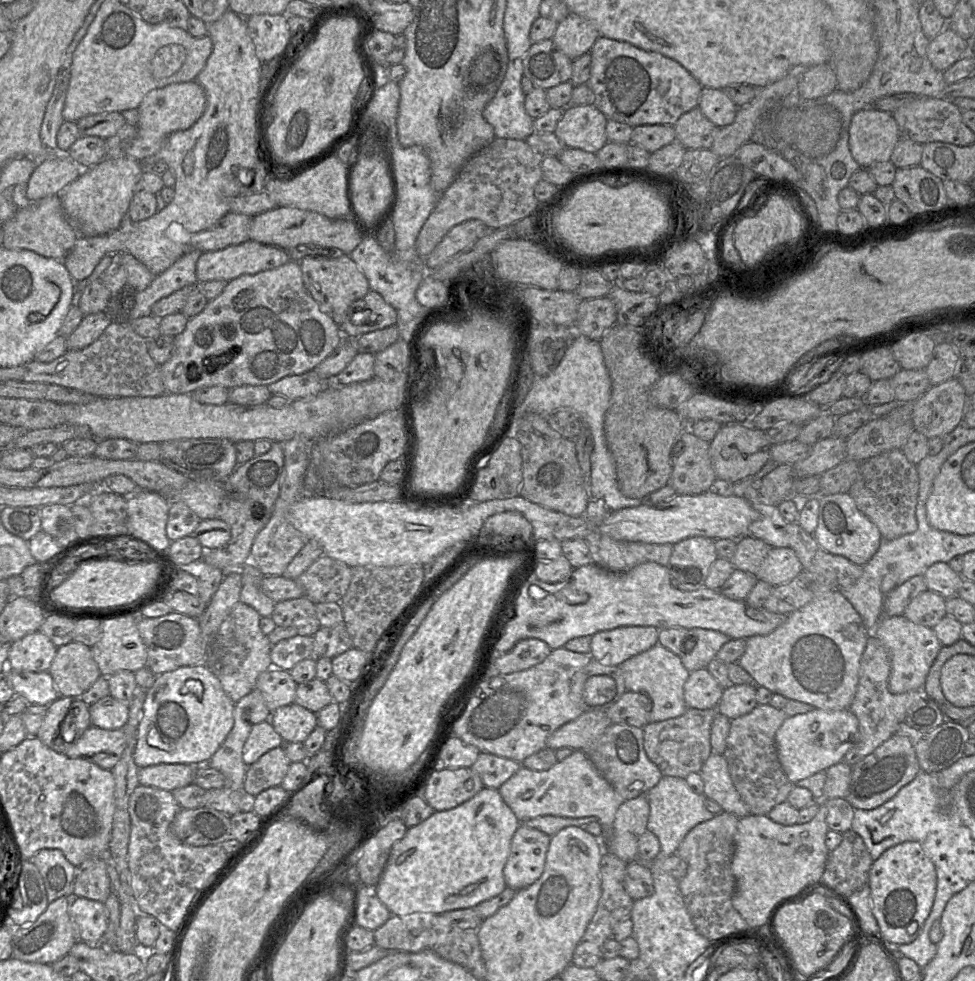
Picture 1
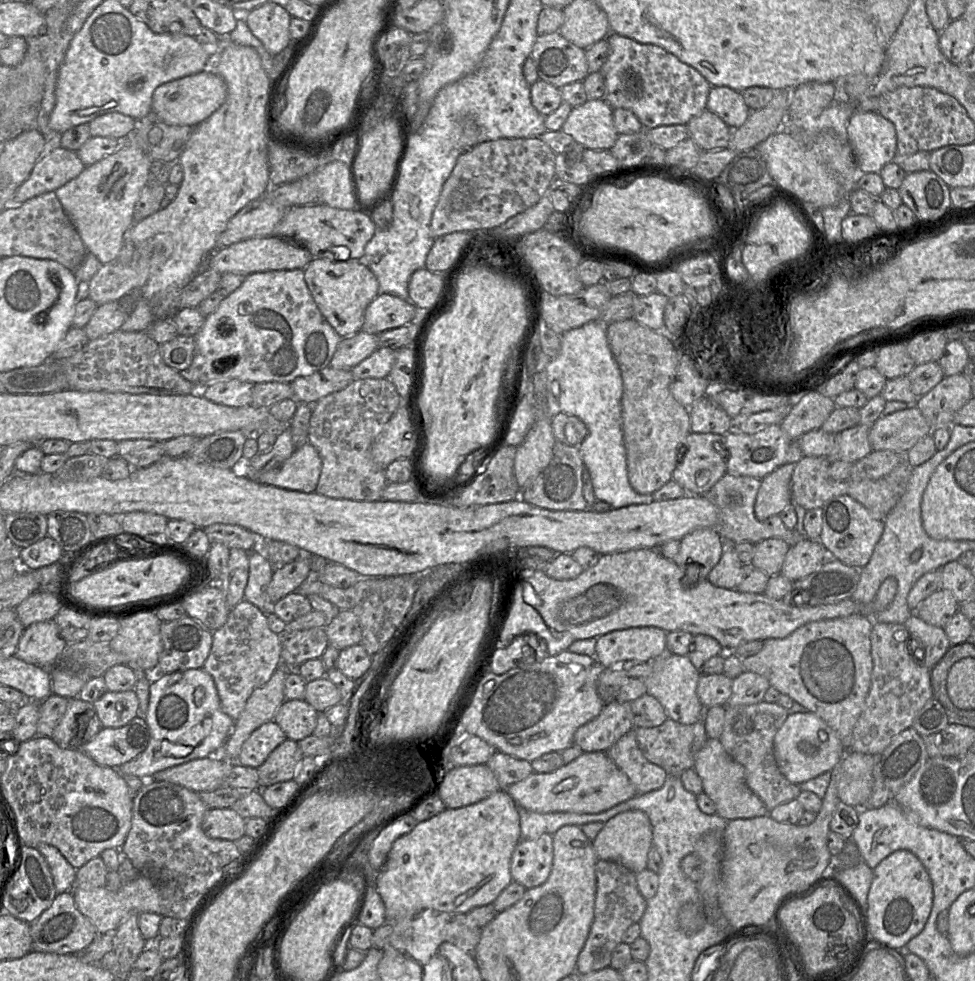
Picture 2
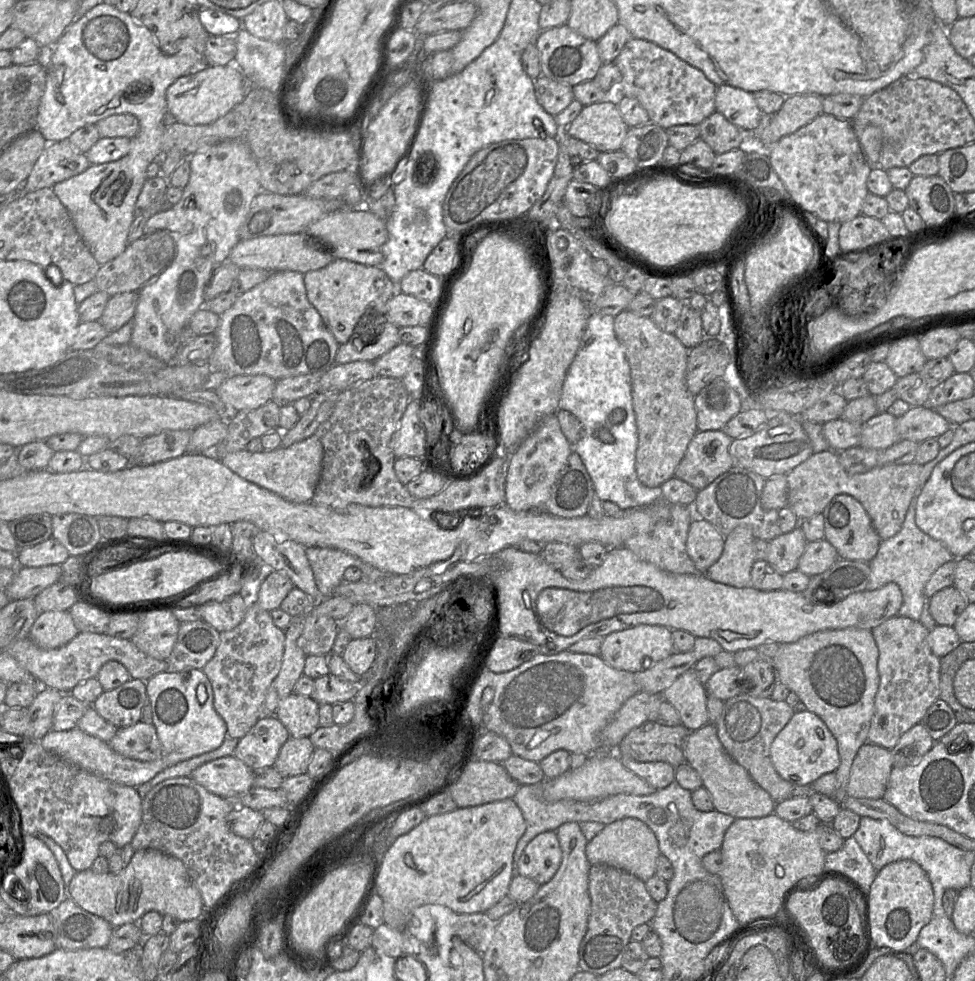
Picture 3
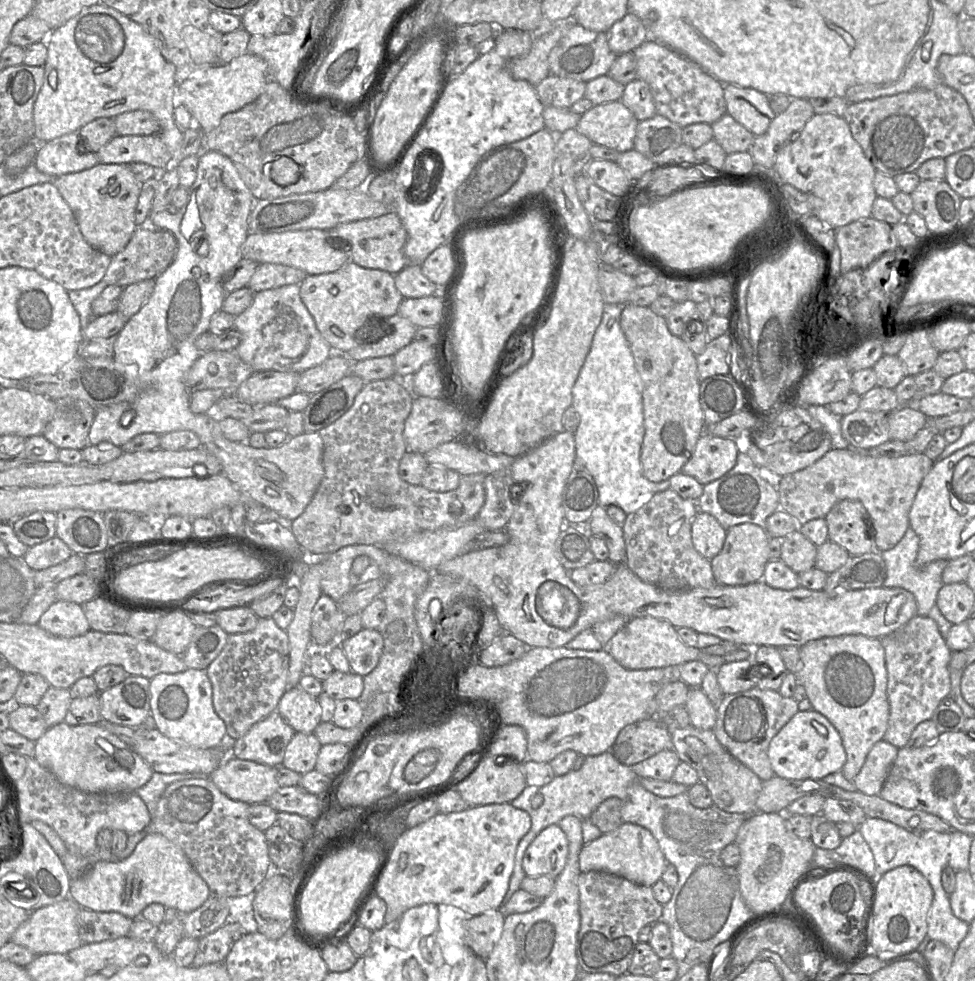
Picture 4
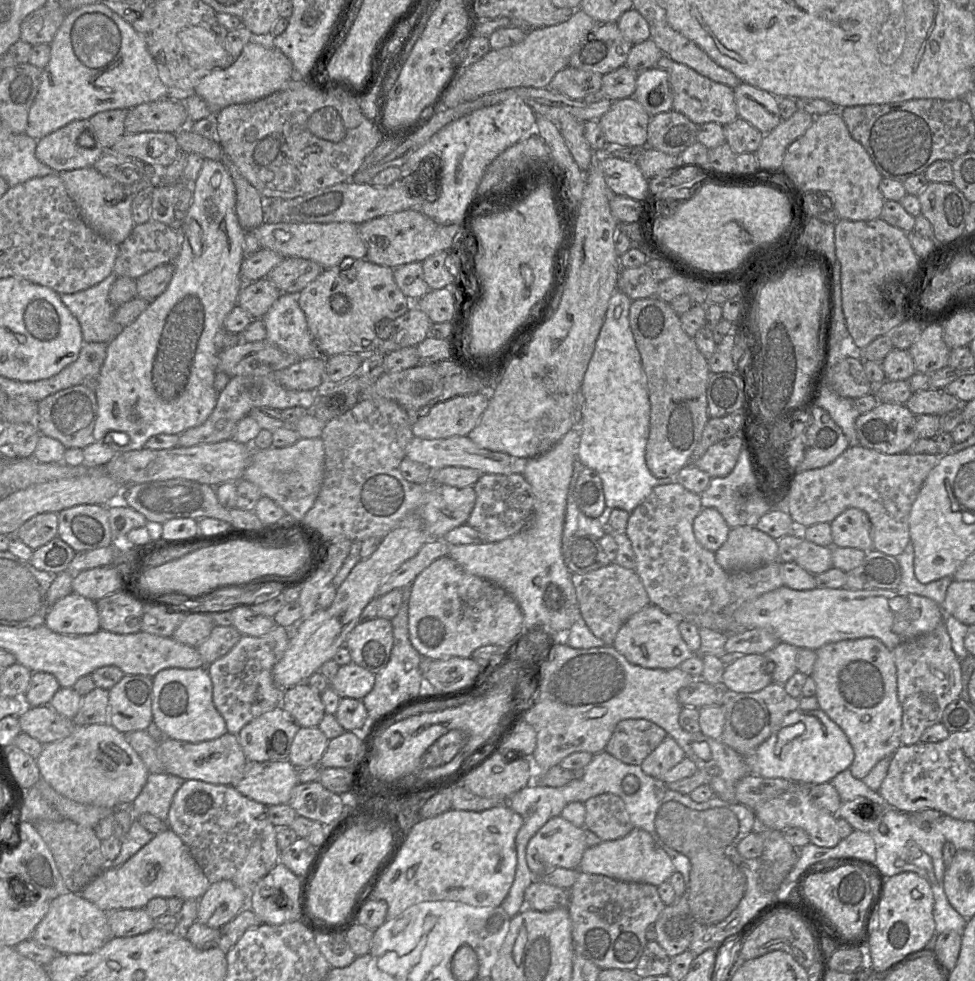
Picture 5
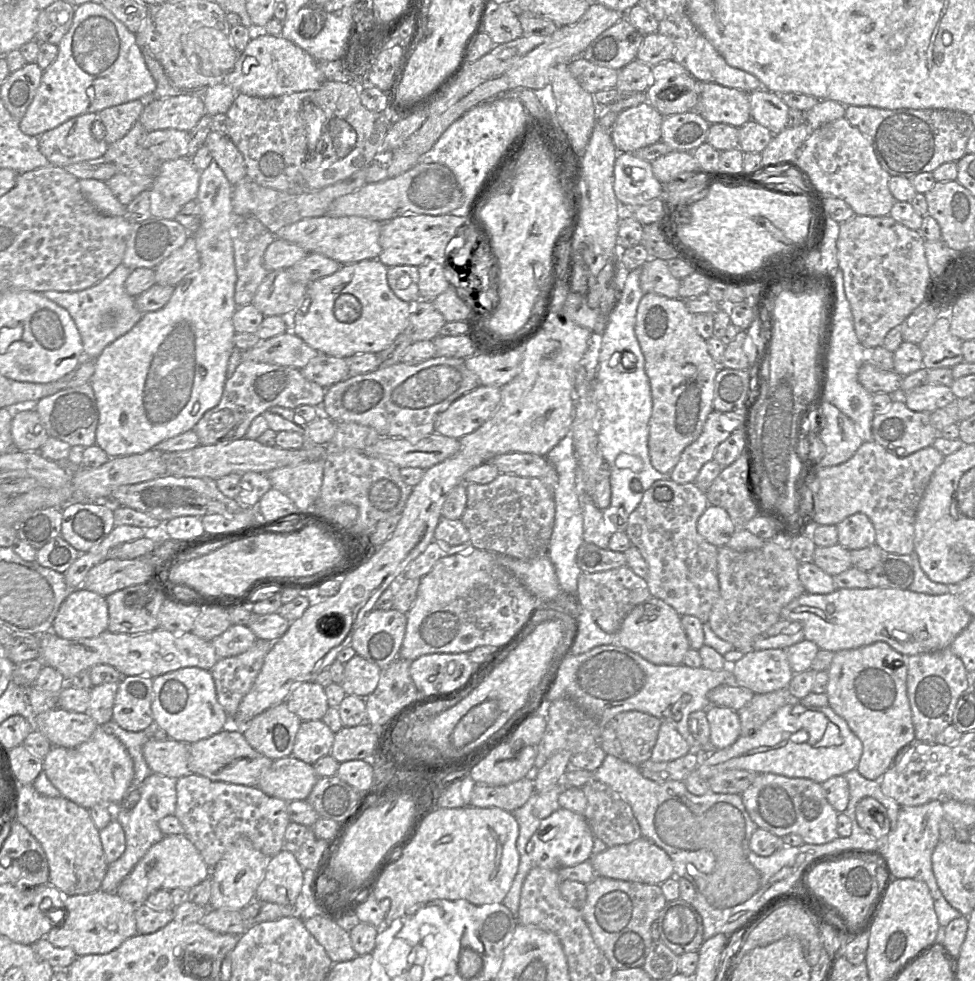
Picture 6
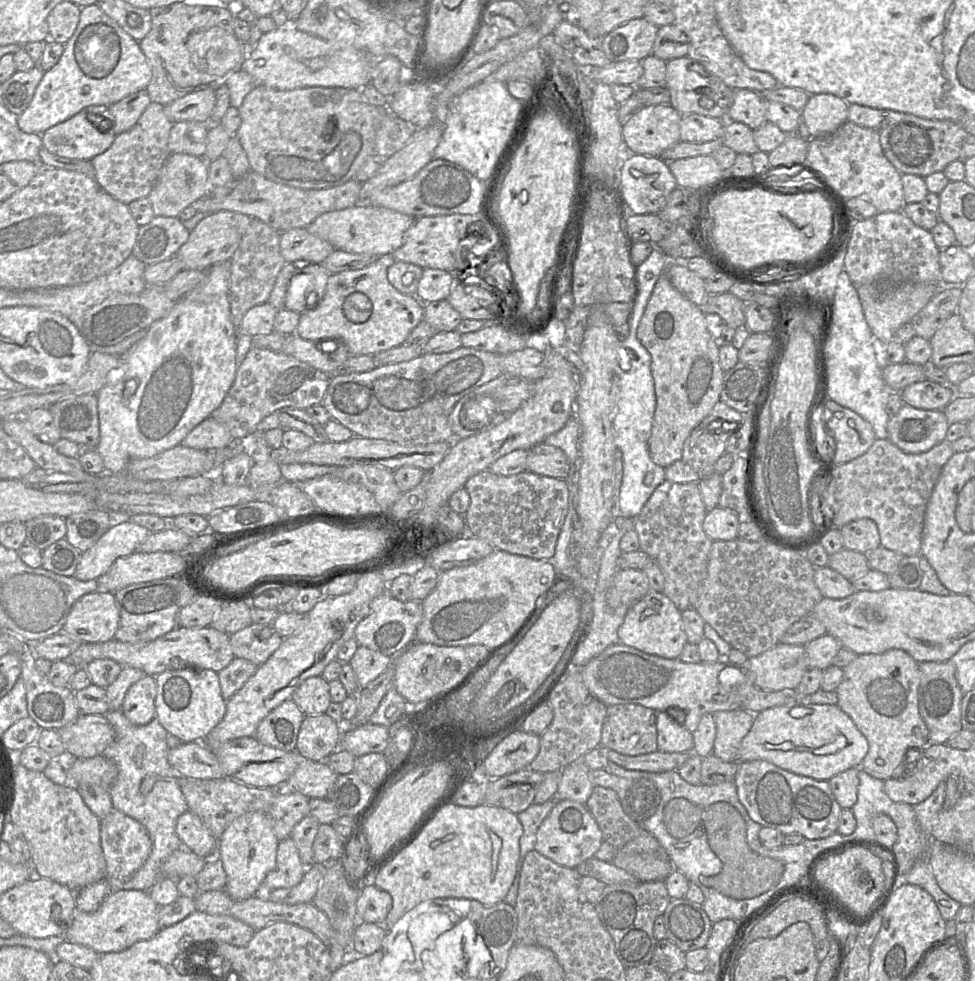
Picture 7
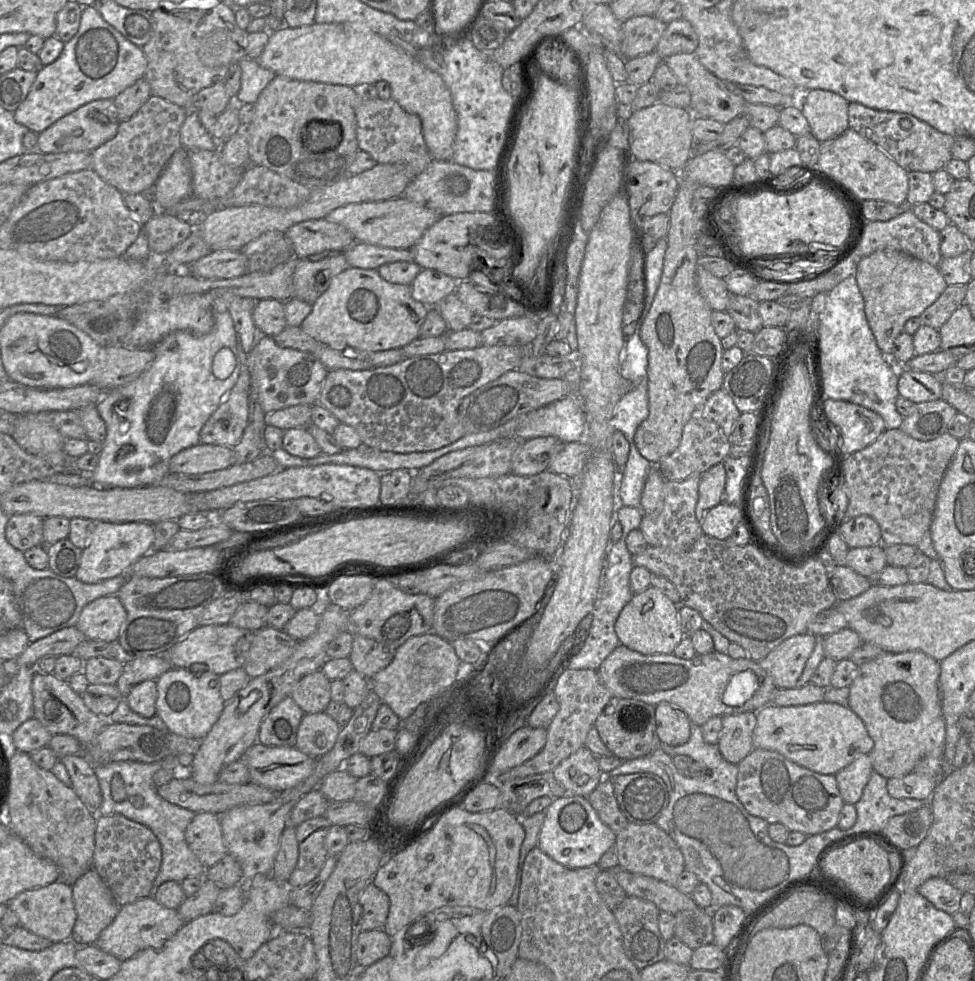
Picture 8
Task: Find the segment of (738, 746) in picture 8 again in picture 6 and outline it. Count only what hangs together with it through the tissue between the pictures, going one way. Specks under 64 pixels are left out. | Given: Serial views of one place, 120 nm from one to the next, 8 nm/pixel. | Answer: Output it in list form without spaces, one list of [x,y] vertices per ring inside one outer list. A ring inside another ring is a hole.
[[[711,705],[706,709],[706,716],[710,726],[710,746],[706,754],[712,750],[724,749],[740,737],[740,720],[736,711]]]

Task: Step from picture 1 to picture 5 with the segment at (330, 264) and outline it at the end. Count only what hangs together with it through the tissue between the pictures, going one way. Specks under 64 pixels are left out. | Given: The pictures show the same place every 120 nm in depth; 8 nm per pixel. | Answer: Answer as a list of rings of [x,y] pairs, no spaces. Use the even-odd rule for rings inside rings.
[[[351,257],[324,269],[296,296],[318,355],[323,357],[377,353],[374,352],[377,349],[377,323],[383,319],[396,319],[412,306],[412,302],[397,286],[392,268]]]

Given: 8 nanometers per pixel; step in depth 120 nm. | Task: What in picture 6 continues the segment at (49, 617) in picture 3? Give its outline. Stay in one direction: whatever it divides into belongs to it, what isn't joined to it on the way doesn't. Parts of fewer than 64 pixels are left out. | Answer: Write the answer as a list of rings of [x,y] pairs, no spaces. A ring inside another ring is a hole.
[[[79,587],[62,602],[51,631],[63,639],[93,638],[108,631],[108,622],[106,597]]]

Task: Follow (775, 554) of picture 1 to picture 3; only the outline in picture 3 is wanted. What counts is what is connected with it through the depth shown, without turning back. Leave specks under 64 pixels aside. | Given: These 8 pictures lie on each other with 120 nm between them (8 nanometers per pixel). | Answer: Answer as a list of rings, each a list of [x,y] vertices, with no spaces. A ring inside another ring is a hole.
[[[824,538],[807,542],[797,570],[808,576],[817,575],[829,569],[838,559],[836,549]]]

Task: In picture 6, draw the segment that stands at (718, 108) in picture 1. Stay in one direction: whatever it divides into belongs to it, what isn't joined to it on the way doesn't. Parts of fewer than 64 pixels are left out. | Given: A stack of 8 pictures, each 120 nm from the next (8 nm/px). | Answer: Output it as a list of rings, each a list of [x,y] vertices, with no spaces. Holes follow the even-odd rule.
[[[764,88],[749,94],[751,119],[777,135],[787,128],[789,107],[781,96]]]

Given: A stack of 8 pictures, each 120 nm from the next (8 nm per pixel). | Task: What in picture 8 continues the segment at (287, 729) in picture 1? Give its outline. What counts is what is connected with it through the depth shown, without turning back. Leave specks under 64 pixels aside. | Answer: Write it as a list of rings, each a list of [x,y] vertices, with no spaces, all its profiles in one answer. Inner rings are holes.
[[[321,670],[309,673],[294,686],[291,697],[305,714],[324,712],[331,702],[330,680]]]

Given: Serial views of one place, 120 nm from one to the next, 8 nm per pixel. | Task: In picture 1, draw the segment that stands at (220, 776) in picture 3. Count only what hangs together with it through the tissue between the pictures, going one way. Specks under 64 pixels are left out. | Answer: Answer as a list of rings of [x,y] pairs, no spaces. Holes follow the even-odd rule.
[[[158,764],[138,768],[140,785],[172,792],[193,782],[195,766],[190,764]]]

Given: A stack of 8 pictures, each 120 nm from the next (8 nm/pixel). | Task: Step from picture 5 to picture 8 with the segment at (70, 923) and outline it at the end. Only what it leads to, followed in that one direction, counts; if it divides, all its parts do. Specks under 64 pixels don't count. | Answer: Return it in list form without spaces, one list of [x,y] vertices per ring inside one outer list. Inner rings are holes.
[[[148,896],[121,906],[115,919],[101,932],[94,944],[104,952],[124,961],[142,950],[162,948],[184,924],[185,921],[179,916],[176,909],[166,908],[159,904],[153,896]]]

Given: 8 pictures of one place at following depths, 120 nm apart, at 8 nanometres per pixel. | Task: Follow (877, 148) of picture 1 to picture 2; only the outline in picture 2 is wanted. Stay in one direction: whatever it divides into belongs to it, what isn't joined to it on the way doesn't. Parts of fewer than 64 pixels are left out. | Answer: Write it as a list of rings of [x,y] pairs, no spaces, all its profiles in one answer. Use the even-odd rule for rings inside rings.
[[[855,111],[847,125],[848,141],[860,173],[879,173],[896,156],[894,124],[877,112]]]

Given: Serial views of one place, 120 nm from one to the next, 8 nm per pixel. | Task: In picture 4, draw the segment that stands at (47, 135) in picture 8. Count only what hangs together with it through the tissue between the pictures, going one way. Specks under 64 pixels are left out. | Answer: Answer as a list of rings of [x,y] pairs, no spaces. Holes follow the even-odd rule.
[[[73,132],[49,142],[38,143],[39,148],[34,160],[36,168],[41,173],[59,177],[88,170],[99,164],[97,153],[78,153],[76,145],[79,140],[81,137],[78,132]]]

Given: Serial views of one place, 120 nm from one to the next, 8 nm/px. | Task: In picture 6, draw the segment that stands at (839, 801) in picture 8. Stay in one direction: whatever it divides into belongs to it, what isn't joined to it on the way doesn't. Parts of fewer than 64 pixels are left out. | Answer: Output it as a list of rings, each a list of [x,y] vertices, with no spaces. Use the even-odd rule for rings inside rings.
[[[773,773],[757,774],[741,798],[758,828],[779,838],[790,833],[797,834],[807,844],[825,844],[838,837],[838,812],[827,801],[821,784],[807,778],[788,778]]]

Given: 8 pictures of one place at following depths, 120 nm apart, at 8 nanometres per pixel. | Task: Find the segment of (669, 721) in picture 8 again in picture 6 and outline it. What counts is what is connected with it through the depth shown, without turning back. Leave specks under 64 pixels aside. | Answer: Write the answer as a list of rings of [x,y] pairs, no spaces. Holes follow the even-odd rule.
[[[661,722],[650,759],[654,762],[672,761],[690,751],[691,747],[682,735],[669,723]]]

